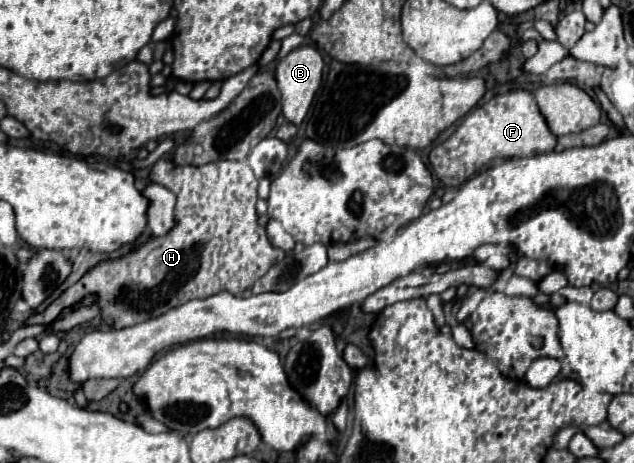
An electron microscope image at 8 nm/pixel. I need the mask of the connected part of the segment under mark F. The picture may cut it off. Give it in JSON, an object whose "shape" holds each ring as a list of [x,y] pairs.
{"shape":[[[515,89],[515,91],[507,91],[507,93],[503,93],[503,95],[495,95],[489,103],[483,103],[483,105],[479,105],[475,111],[471,111],[459,125],[457,125],[457,129],[453,131],[453,135],[447,139],[447,141],[443,141],[441,145],[437,145],[437,147],[433,147],[431,149],[431,153],[429,153],[429,163],[431,163],[431,167],[435,169],[435,173],[437,173],[437,177],[447,185],[447,187],[459,187],[459,183],[464,183],[467,179],[473,179],[473,175],[479,175],[479,173],[483,173],[483,171],[487,171],[484,169],[480,172],[479,169],[483,167],[483,165],[487,165],[491,159],[508,159],[505,161],[509,161],[509,157],[525,157],[525,155],[537,155],[537,153],[547,153],[547,151],[551,151],[555,147],[555,137],[551,135],[551,131],[549,131],[549,127],[547,127],[547,123],[545,123],[545,119],[543,119],[543,115],[537,111],[537,105],[535,105],[535,99],[533,99],[533,95],[529,93],[529,91],[523,91],[523,89]]]}

